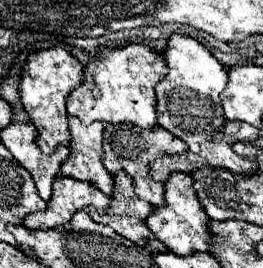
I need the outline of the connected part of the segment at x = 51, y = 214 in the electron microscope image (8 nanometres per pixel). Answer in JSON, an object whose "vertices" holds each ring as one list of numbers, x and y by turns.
{"vertices":[[58,176,52,186,52,198,48,202,46,212,28,214,24,218,26,228,52,228,60,224,68,224,72,214,82,208,96,208,98,212,108,210,110,198,96,190,96,186,88,182,80,182,68,176]]}

